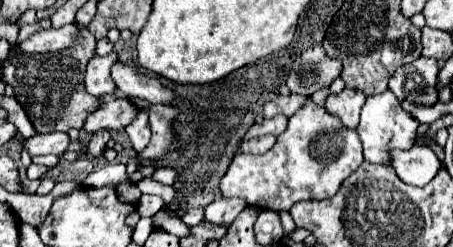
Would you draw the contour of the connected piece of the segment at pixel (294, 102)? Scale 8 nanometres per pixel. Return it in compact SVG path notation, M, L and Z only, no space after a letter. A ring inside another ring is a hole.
M290 94L290 96L278 96L276 100L268 102L264 106L264 116L266 118L274 118L278 114L284 114L286 118L290 118L296 110L300 110L300 106L304 106L304 102L308 100L308 96L298 96L298 94Z

